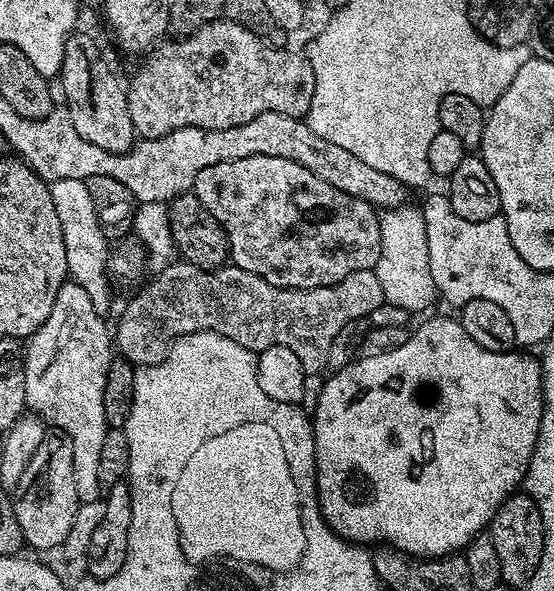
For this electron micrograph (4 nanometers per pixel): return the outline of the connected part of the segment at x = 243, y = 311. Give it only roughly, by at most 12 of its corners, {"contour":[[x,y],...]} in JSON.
{"contour":[[182,259],[114,326],[122,360],[220,333],[323,373],[333,339],[385,302],[374,269],[278,289]]}

